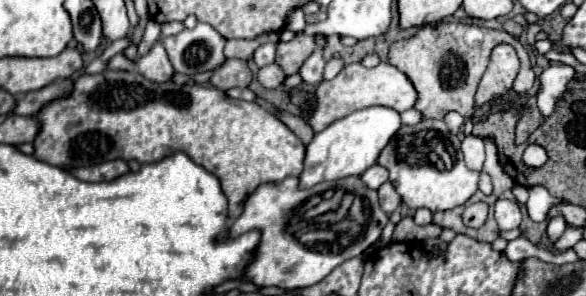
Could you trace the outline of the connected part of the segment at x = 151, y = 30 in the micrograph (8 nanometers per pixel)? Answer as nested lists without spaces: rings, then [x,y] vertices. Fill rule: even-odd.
[[[148,20],[146,30],[142,40],[138,42],[138,56],[142,56],[142,52],[150,52],[150,48],[160,40],[160,24],[156,20]]]

